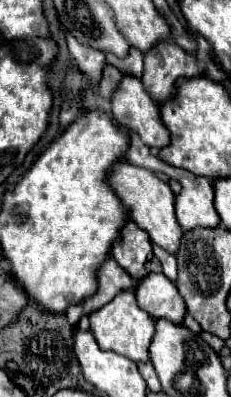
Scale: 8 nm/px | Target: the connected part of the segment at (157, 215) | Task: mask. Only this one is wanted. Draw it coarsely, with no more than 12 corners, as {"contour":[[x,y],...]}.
{"contour":[[118,162],[110,186],[150,240],[176,254],[184,230],[154,172]]}

